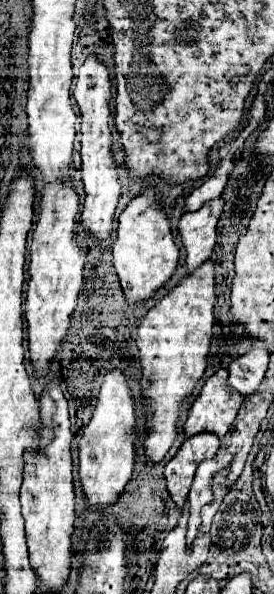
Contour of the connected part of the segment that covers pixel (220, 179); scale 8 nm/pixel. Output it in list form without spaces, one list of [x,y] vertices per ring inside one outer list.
[[[220,163],[220,165],[216,167],[216,171],[214,171],[200,187],[196,187],[196,189],[188,195],[184,209],[186,209],[186,211],[196,211],[196,209],[200,209],[206,201],[220,197],[222,191],[224,191],[224,187],[226,187],[226,181],[228,181],[228,175],[232,173],[232,169],[234,169],[234,163]]]

